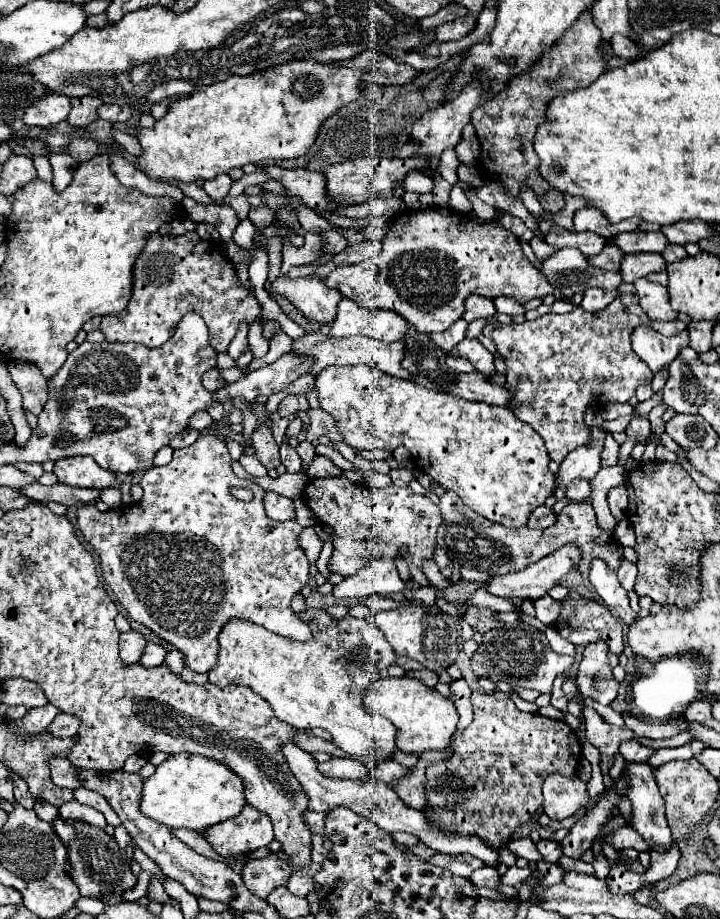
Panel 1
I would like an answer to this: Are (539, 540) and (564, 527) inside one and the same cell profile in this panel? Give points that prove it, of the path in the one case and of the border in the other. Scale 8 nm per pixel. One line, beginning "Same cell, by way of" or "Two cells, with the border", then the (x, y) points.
Same cell, by way of (550, 531)

